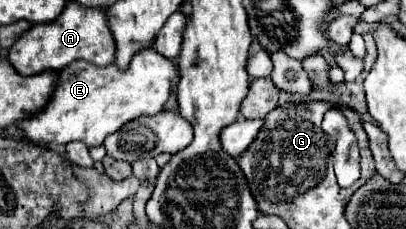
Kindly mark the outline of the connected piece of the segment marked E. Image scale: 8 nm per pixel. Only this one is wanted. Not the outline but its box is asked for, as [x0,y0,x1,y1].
[16,49,178,147]

